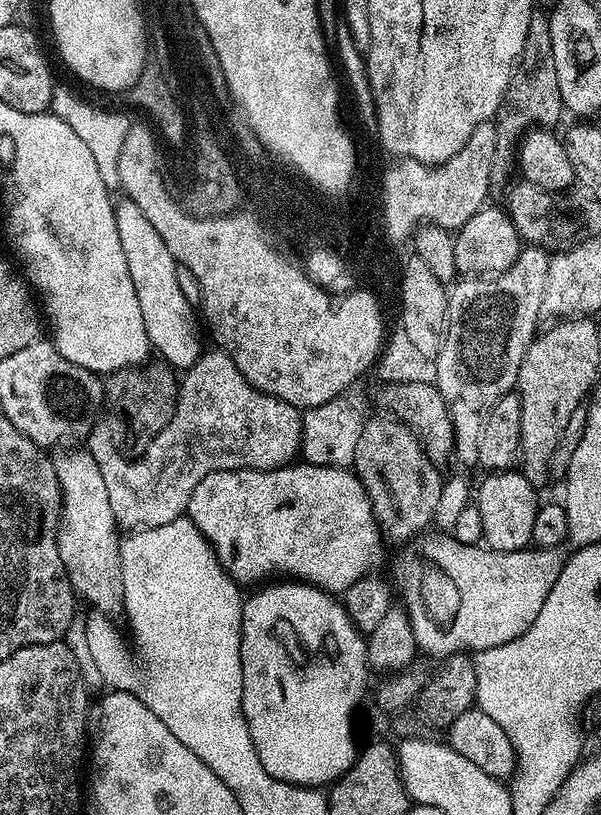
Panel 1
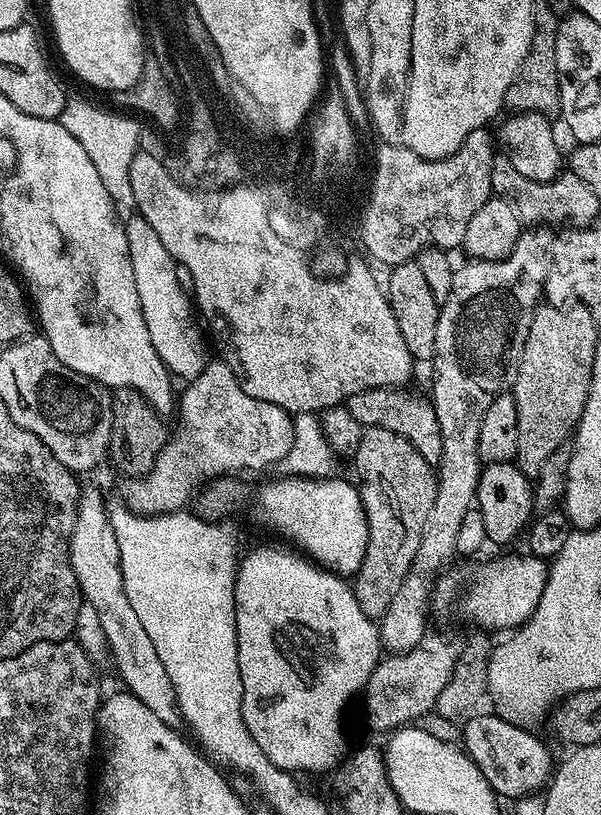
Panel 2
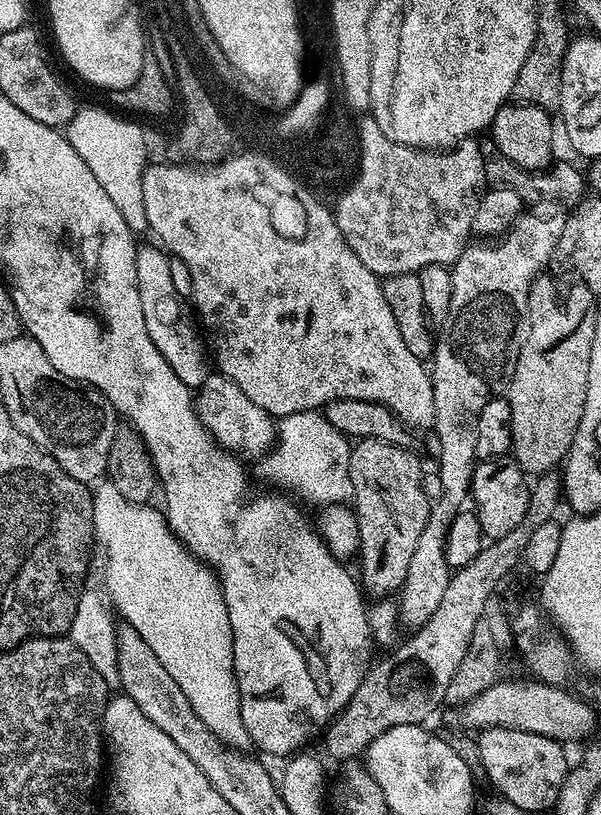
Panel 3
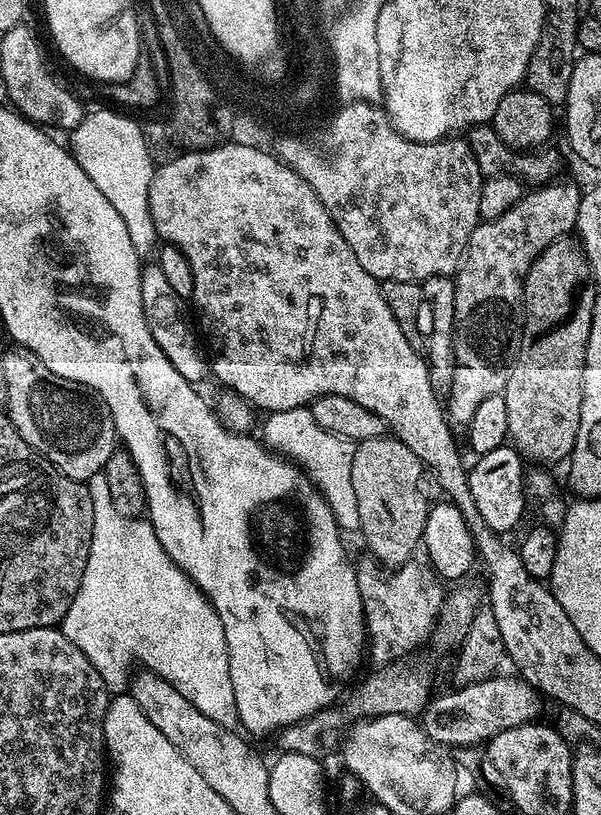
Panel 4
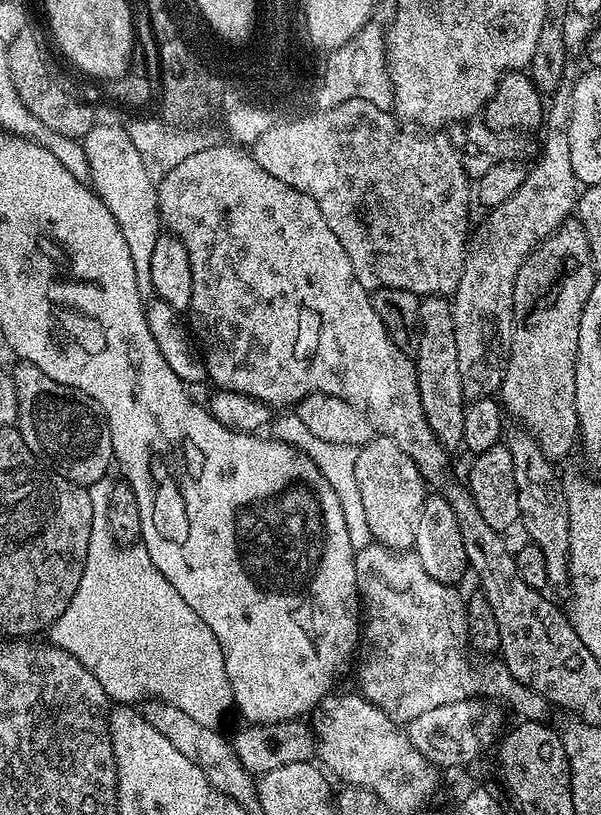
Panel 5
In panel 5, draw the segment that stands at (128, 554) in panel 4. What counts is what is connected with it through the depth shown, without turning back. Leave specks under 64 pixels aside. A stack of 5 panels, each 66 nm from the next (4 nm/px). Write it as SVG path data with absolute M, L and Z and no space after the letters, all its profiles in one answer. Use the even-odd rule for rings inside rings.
M107 483L91 485L88 493L94 506L94 522L90 530L90 546L84 563L84 577L66 610L50 629L51 643L74 654L106 690L109 701L135 705L145 698L159 698L180 708L202 726L219 729L224 715L233 711L232 683L226 674L224 652L215 634L190 608L186 598L170 584L139 543L123 548L112 533L108 515Z

